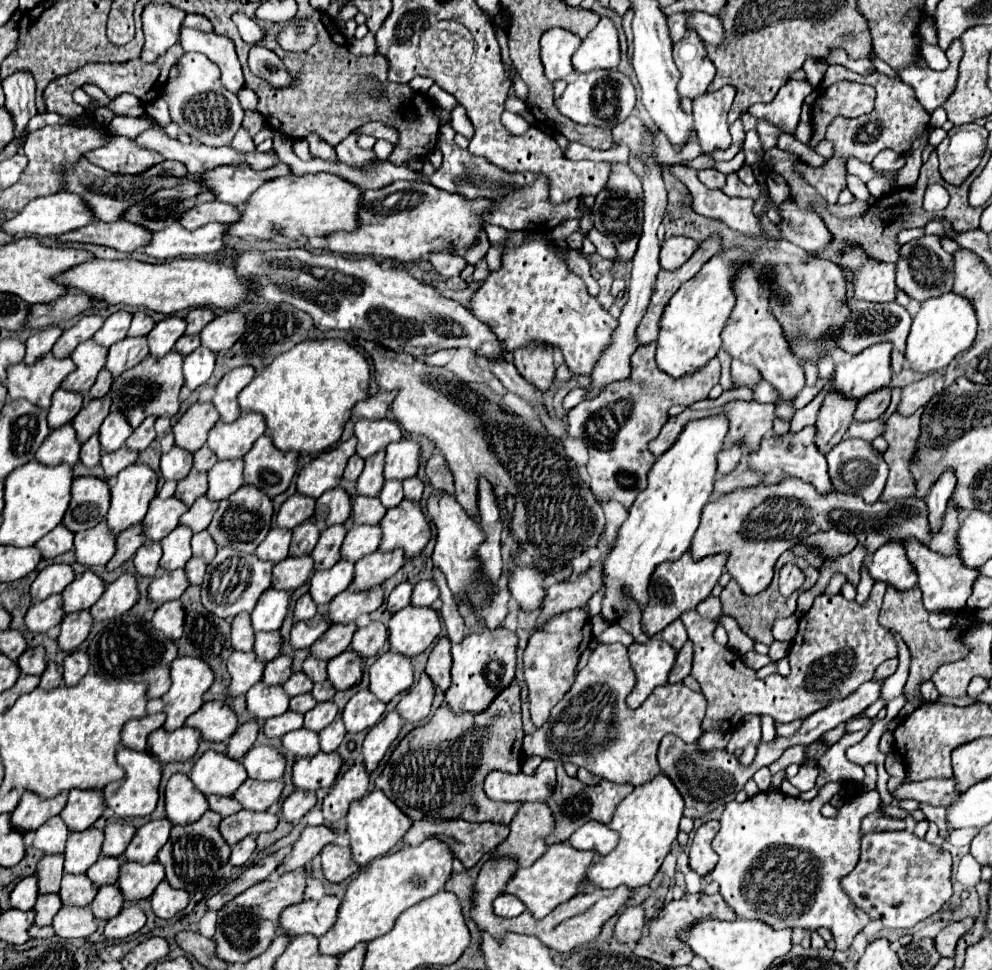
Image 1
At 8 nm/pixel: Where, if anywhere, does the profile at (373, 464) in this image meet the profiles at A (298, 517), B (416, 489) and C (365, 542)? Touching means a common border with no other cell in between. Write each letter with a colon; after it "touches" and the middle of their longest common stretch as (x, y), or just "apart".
A: apart
B: apart
C: apart

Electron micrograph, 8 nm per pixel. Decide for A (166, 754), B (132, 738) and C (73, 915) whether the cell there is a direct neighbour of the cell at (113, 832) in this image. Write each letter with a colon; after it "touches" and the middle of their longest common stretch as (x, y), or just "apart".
A: apart
B: apart
C: apart

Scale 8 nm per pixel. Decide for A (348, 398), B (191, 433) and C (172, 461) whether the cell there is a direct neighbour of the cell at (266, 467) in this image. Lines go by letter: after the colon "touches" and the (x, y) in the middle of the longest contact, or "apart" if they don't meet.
A: touches (277, 448)
B: apart
C: apart

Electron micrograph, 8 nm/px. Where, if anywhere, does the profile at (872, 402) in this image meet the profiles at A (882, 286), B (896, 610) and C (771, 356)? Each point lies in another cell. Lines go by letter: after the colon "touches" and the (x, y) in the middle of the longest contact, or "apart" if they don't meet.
A: apart
B: apart
C: apart

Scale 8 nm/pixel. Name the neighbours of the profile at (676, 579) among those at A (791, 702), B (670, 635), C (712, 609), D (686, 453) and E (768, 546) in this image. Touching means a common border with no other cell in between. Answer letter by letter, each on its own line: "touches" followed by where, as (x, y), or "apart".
A: touches (686, 610)
B: touches (668, 625)
C: touches (701, 600)
D: touches (654, 571)
E: touches (710, 555)

